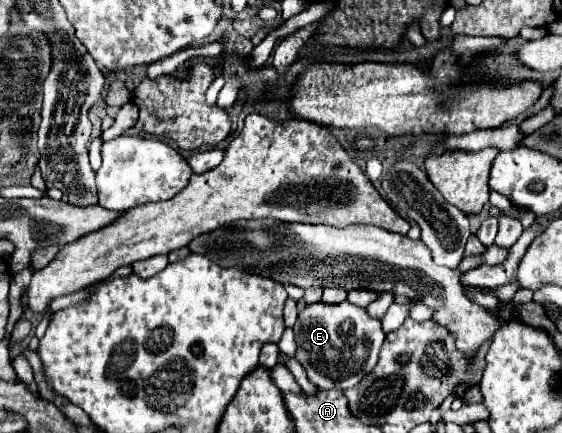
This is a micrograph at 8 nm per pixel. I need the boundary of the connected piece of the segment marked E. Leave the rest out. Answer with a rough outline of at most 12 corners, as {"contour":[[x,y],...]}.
{"contour":[[348,301],[308,305],[296,359],[320,389],[378,363],[380,321]]}

